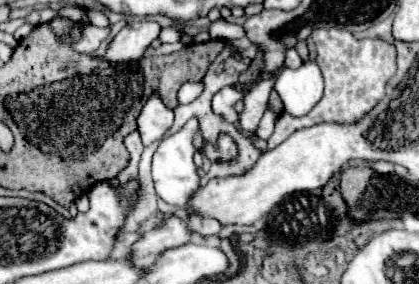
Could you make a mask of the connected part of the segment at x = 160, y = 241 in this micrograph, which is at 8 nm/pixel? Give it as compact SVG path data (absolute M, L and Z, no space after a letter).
M168 217L164 223L142 235L142 239L134 245L134 253L130 261L138 261L148 253L162 253L172 247L180 247L184 243L190 243L192 237L194 233L188 229L186 221L178 217Z

